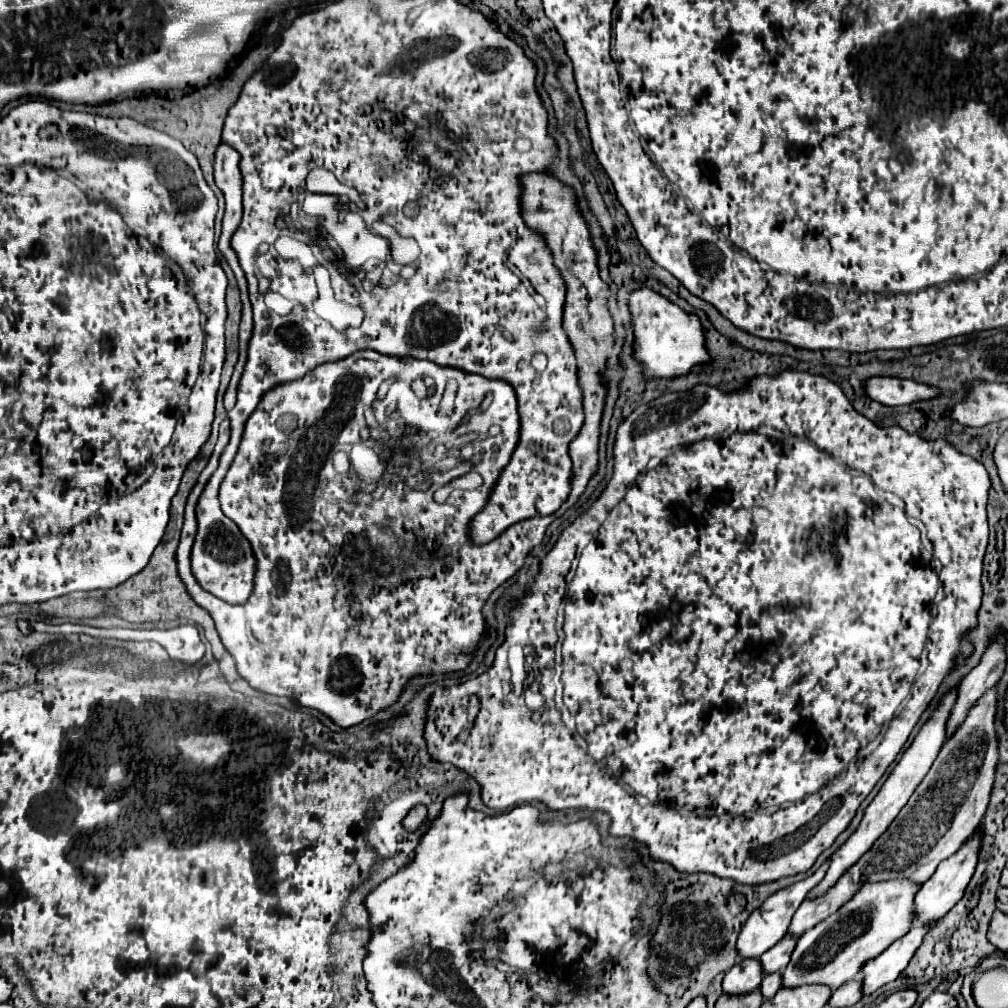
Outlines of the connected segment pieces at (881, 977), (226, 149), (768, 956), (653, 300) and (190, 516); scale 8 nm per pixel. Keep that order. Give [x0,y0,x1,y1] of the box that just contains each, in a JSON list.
[[862,922,934,994],[214,144,248,296],[760,936,798,974],[630,288,708,378],[180,484,200,544]]

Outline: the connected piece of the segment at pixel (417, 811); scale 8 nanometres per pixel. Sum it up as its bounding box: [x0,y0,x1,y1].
[402,806,426,832]

